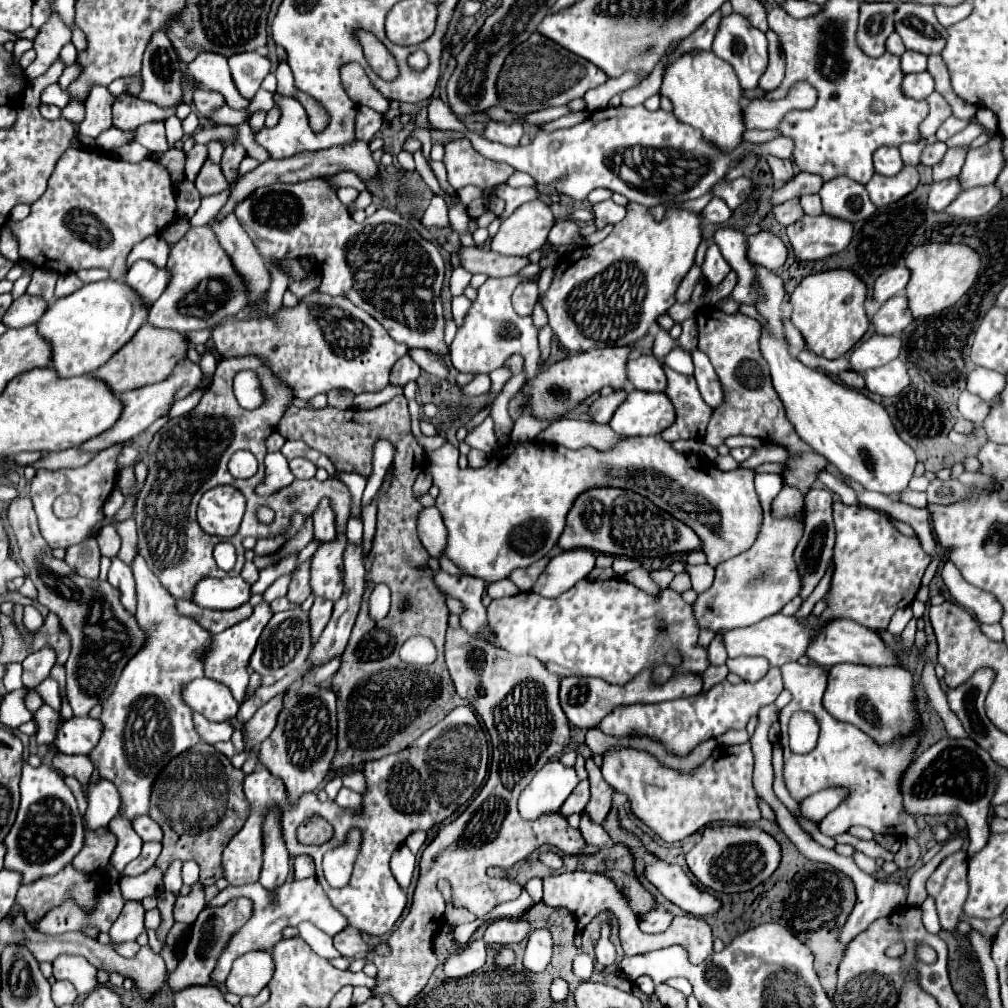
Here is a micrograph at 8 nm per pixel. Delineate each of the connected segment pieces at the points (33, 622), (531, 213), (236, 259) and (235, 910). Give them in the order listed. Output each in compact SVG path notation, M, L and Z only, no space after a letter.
M25 607L25 615L23 615L23 623L25 623L25 627L27 629L31 629L31 631L37 631L41 625L43 625L43 617L41 617L41 613L35 609L35 607Z
M533 199L503 221L499 233L491 239L491 249L501 255L527 257L547 241L553 223L551 209L541 199Z
M235 215L225 217L221 223L211 221L209 225L215 229L221 247L227 251L231 263L235 265L235 271L239 271L239 275L247 279L249 305L255 303L259 297L263 297L269 291L269 283L271 283L263 257L259 255L257 247L251 243L249 235L243 231Z
M233 899L223 907L215 907L215 909L203 909L197 917L197 921L191 925L191 937L187 941L187 951L183 955L183 959L179 961L179 965L169 973L169 987L171 991L183 991L191 985L207 985L209 983L209 975L217 965L217 957L221 955L223 947L227 945L227 941L231 939L231 935L241 929L243 923L247 923L247 919L251 917L251 901L249 899Z

